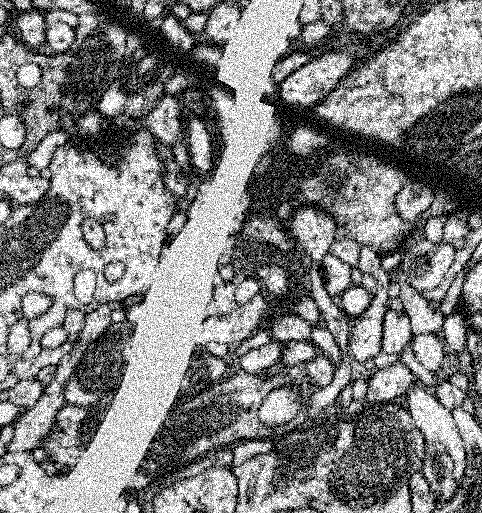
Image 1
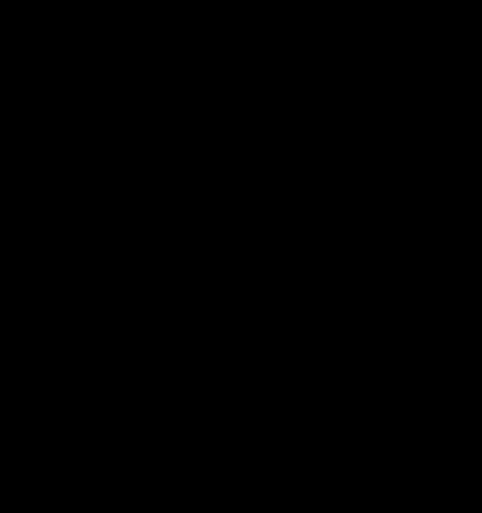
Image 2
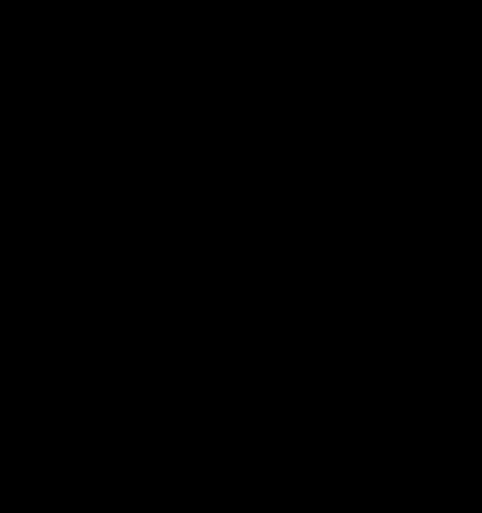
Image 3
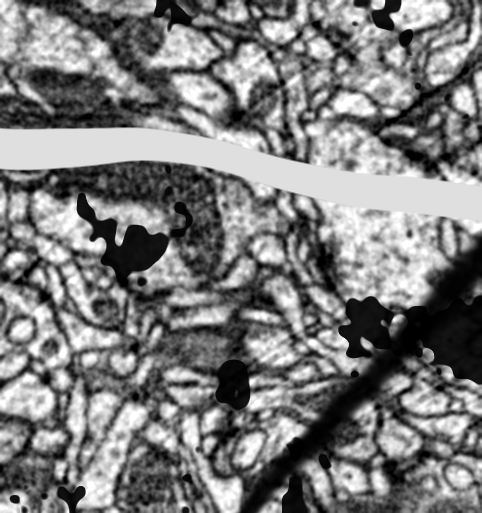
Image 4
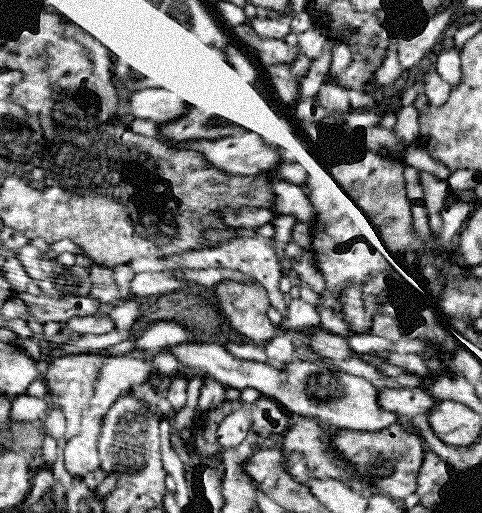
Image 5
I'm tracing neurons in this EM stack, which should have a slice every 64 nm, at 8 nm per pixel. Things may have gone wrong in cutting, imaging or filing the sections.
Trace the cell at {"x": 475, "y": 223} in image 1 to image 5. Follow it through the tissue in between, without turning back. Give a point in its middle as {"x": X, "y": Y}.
{"x": 13, "y": 271}

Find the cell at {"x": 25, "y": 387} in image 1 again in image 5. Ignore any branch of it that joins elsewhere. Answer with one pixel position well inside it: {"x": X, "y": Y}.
{"x": 405, "y": 402}

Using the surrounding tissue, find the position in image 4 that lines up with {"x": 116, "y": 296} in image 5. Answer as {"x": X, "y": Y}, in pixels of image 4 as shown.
{"x": 141, "y": 330}

